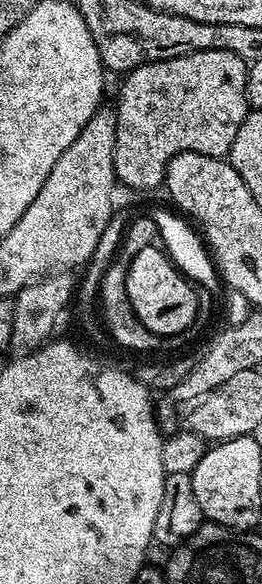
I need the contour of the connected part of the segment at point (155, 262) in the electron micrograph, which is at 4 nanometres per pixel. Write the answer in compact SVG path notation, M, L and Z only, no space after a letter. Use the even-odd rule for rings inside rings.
M159 246L145 247L133 256L127 273L127 291L129 304L146 328L155 334L179 334L189 329L199 314L196 287L171 262L167 251Z

